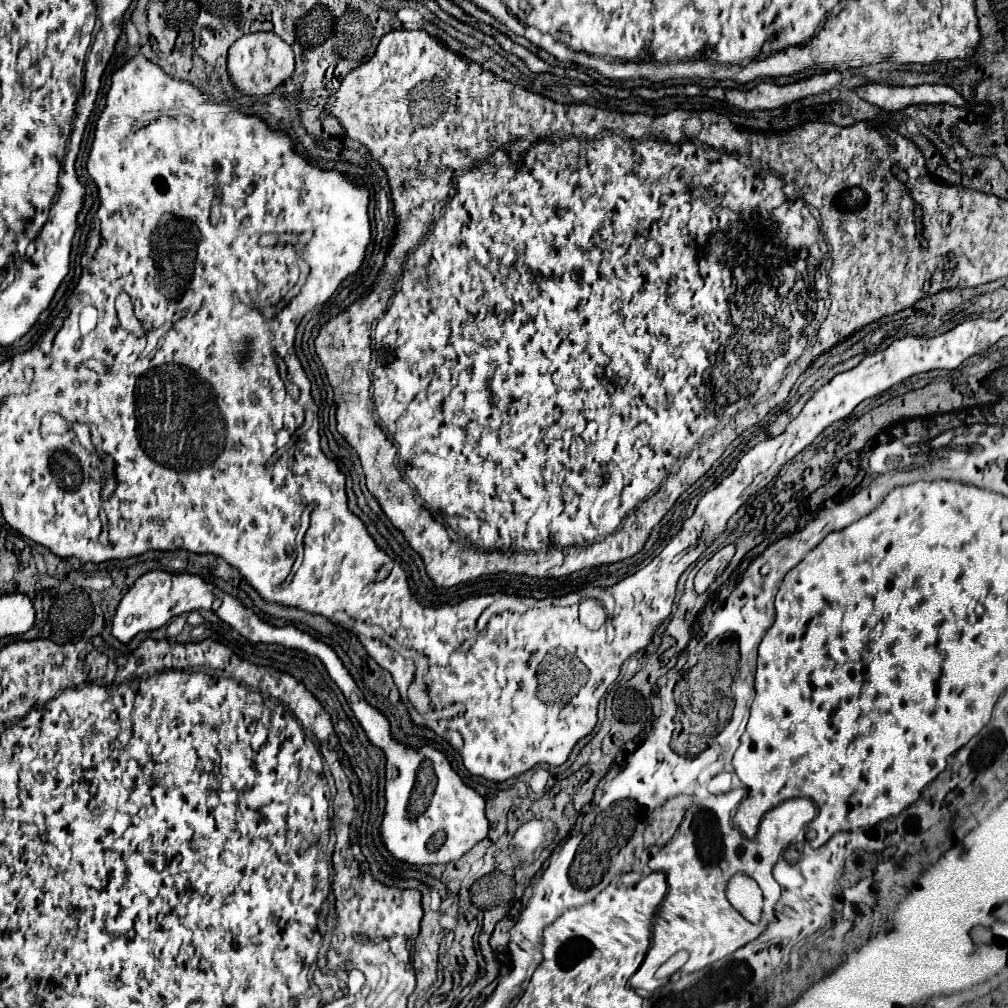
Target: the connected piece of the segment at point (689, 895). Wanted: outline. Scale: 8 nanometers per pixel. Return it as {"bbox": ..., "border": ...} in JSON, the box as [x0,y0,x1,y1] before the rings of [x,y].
{"bbox":[629,791,781,989],"border":[[[729,791],[721,795],[695,797],[695,803],[685,811],[685,819],[681,821],[673,839],[651,855],[649,869],[665,873],[669,889],[657,909],[657,915],[653,917],[653,937],[645,961],[629,979],[633,989],[657,989],[661,981],[655,979],[655,971],[681,949],[687,949],[691,955],[687,965],[681,969],[685,973],[693,973],[701,965],[711,965],[761,935],[765,925],[753,925],[741,919],[741,915],[737,915],[737,911],[733,911],[725,899],[725,879],[729,879],[733,871],[749,871],[759,879],[759,885],[769,885],[769,923],[773,921],[773,907],[781,891],[773,879],[773,867],[777,861],[769,861],[767,865],[767,861],[755,861],[753,855],[745,855],[747,837],[733,823],[737,803],[737,797],[729,799]]]}

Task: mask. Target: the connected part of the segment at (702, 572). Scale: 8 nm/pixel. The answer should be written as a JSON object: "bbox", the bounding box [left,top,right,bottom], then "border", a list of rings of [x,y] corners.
{"bbox":[695,545,735,593],"border":[[[727,545],[727,547],[723,547],[723,549],[719,549],[719,551],[697,571],[697,575],[695,575],[695,591],[697,591],[697,593],[703,593],[703,591],[715,581],[715,577],[731,563],[733,555],[735,555],[735,545]]]}

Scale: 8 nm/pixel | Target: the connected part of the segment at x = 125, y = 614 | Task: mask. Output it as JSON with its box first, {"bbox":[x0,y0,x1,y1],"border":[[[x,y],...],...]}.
{"bbox":[111,571,217,643],"border":[[[149,571],[141,575],[121,599],[111,631],[121,643],[129,643],[137,633],[159,629],[181,613],[211,609],[215,595],[217,593],[213,591],[213,587],[207,581],[203,581],[199,575],[189,575],[189,573],[173,575],[167,571]]]}

